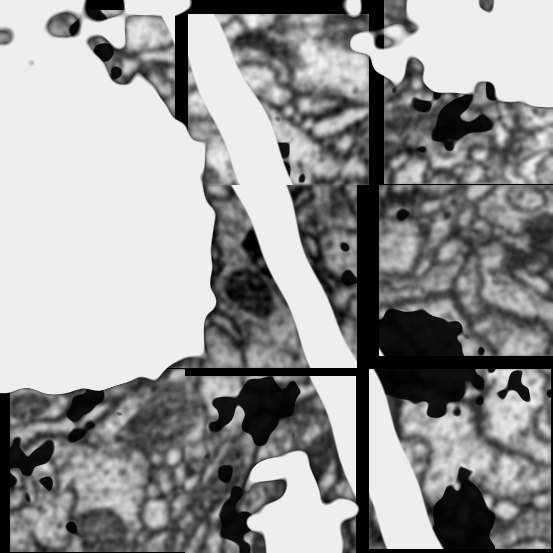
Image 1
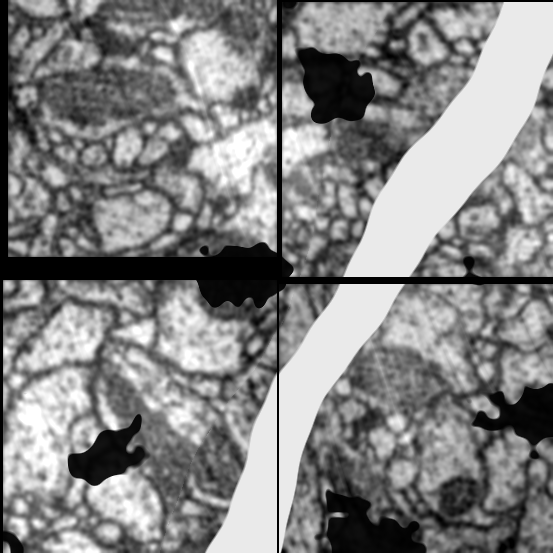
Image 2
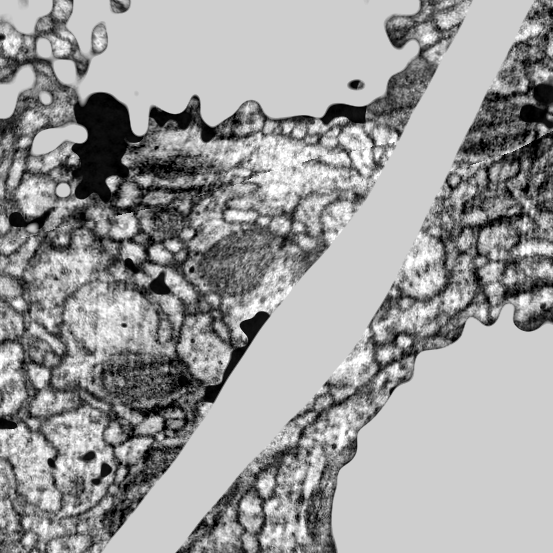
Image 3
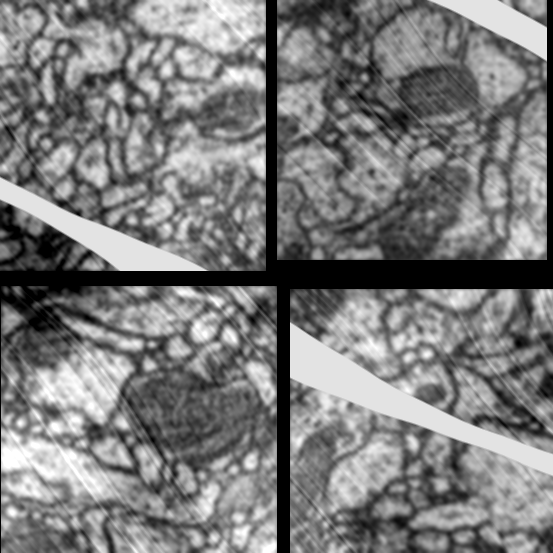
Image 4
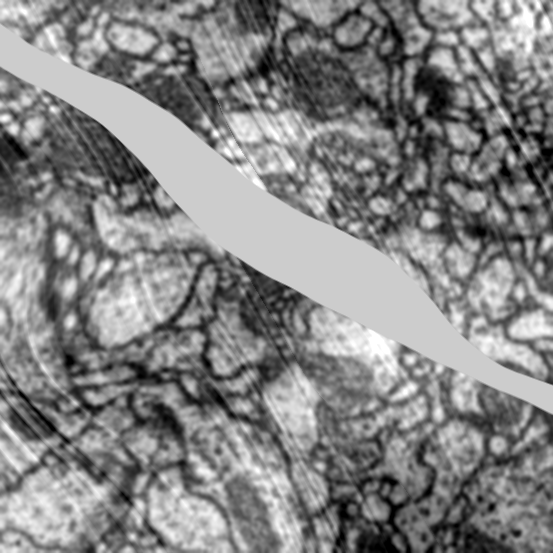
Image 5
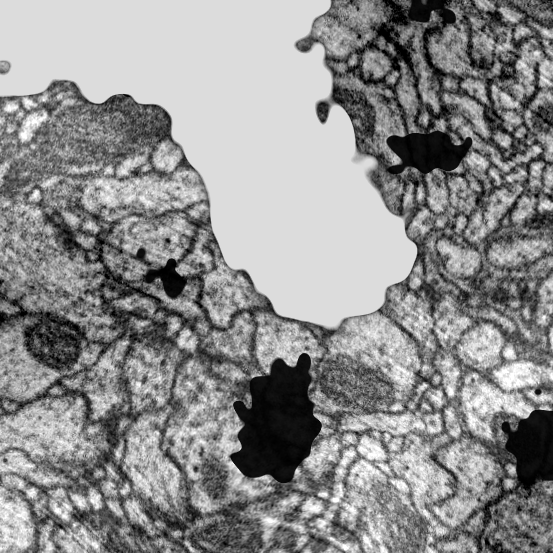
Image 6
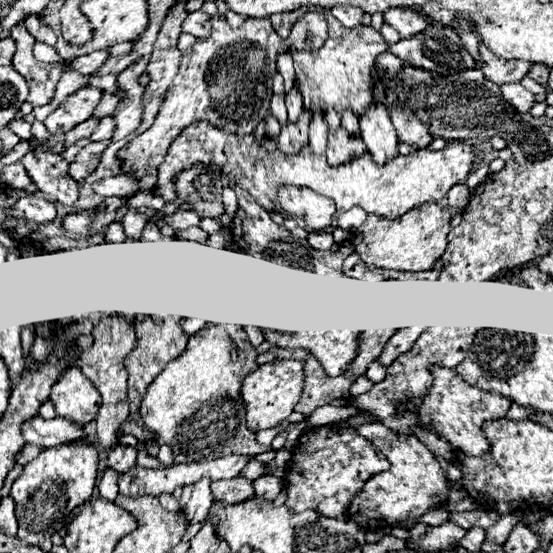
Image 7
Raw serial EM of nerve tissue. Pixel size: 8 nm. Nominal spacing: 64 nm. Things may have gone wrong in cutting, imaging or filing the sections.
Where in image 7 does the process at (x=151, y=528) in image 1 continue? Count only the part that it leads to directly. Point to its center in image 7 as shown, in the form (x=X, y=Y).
(x=197, y=508)

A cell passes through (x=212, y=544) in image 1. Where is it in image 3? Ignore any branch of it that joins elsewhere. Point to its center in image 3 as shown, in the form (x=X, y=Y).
(x=264, y=483)

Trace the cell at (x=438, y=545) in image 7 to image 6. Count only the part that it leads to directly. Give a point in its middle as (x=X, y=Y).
(x=116, y=508)

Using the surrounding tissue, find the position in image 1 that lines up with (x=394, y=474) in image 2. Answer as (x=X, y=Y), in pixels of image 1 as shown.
(x=167, y=508)

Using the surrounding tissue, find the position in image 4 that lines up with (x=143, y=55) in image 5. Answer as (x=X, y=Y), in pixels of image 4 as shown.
(x=191, y=348)

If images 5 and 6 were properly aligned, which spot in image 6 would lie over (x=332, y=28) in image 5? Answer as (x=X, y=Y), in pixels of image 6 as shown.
(x=353, y=63)

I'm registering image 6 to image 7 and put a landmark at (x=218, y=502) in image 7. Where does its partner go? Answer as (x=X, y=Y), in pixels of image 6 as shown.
(x=348, y=448)

